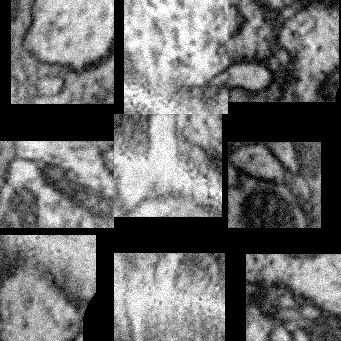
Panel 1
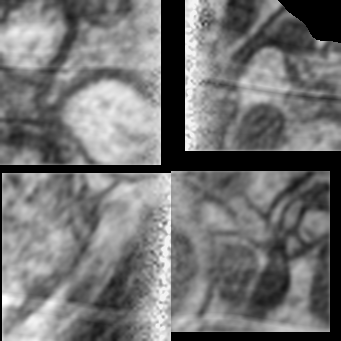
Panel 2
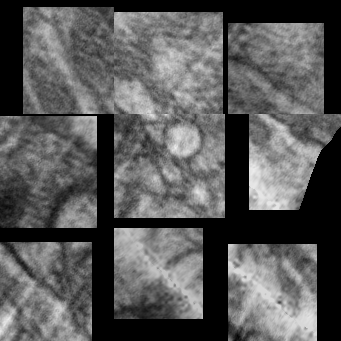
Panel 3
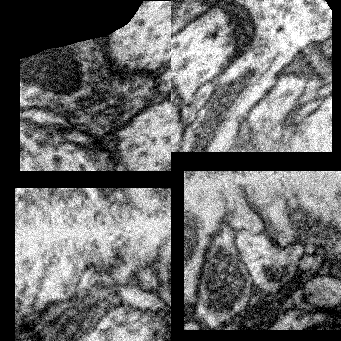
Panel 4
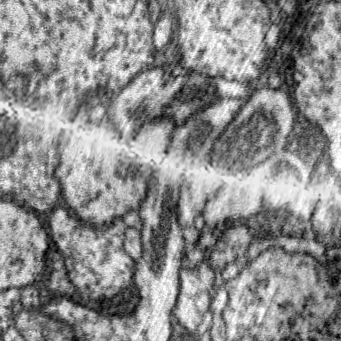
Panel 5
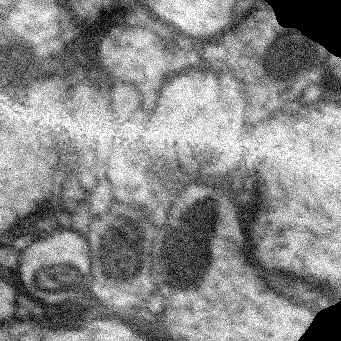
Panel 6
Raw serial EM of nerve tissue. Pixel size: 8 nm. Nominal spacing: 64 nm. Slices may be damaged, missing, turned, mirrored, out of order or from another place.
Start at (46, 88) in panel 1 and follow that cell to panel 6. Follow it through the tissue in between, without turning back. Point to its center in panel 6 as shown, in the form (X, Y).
(124, 98)

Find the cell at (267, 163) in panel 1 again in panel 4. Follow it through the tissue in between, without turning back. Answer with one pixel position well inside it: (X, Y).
(260, 255)

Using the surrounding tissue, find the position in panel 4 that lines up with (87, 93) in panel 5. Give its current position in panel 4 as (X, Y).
(99, 199)

